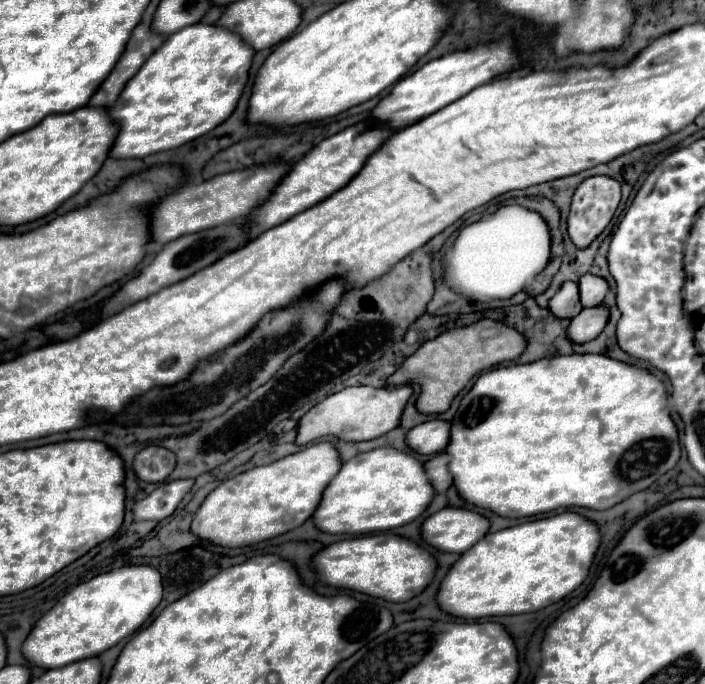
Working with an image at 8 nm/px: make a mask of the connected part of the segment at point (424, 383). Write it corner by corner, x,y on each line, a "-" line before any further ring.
484,318
476,324
446,330
434,340
424,342
412,356
408,356
400,368
386,380
390,386
404,384
420,384
420,396
416,400
416,408
422,414
442,414
450,408
454,396
480,372
516,360
526,348
526,340
520,332
510,328
508,324

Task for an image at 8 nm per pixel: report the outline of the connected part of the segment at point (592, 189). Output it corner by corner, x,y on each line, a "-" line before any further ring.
592,176
586,178
574,192
570,216
568,216
568,234
578,248
586,248
612,220
620,204
620,184
610,176

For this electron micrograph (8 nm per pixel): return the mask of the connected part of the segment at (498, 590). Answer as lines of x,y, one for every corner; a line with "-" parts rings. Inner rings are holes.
572,512
488,534
452,564
436,602
446,614
472,620
542,610
582,584
598,544
598,526

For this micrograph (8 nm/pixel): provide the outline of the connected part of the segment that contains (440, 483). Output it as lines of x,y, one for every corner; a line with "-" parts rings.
438,454
424,464
424,468
428,468
428,476
432,476
432,484
436,484
436,494
444,494
452,486
452,476
446,464
448,464
446,454

